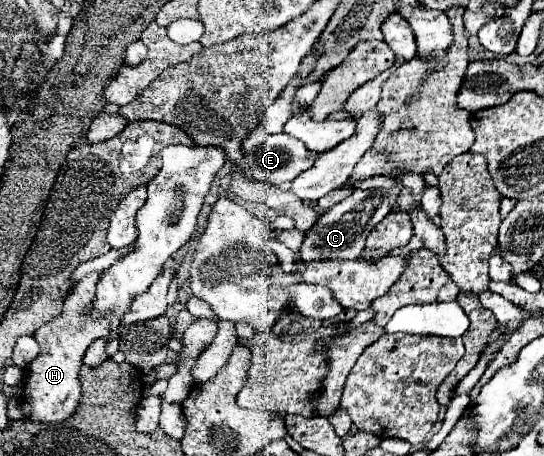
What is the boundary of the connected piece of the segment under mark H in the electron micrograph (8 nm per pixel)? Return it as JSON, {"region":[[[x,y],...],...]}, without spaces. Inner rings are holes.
{"region":[[[102,271],[84,275],[64,301],[62,315],[46,323],[36,331],[36,341],[40,343],[40,355],[26,367],[24,401],[32,405],[30,419],[44,423],[58,423],[68,419],[80,401],[80,381],[78,371],[82,367],[82,357],[92,341],[108,339],[110,325],[106,319],[92,317],[90,303],[96,299],[96,283],[102,279]]]}

